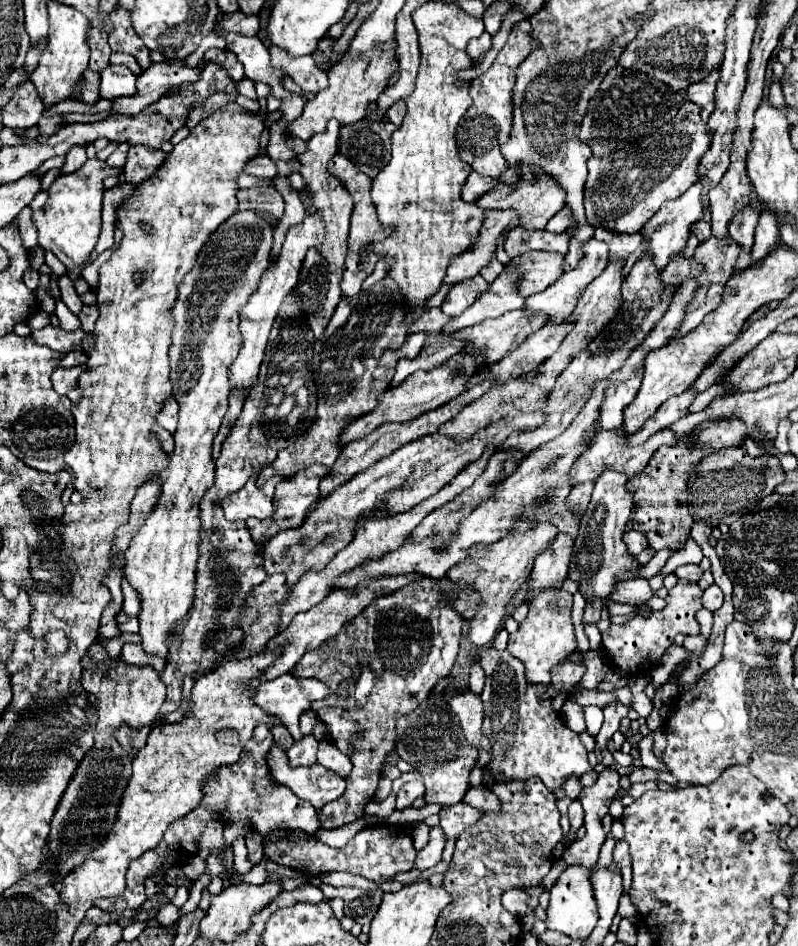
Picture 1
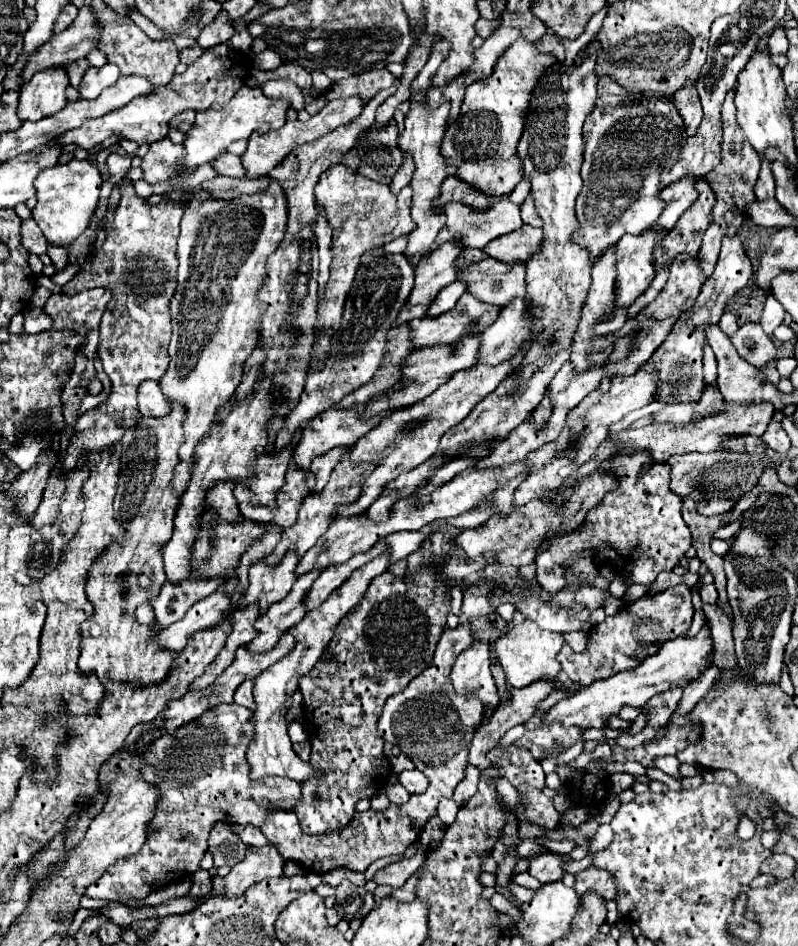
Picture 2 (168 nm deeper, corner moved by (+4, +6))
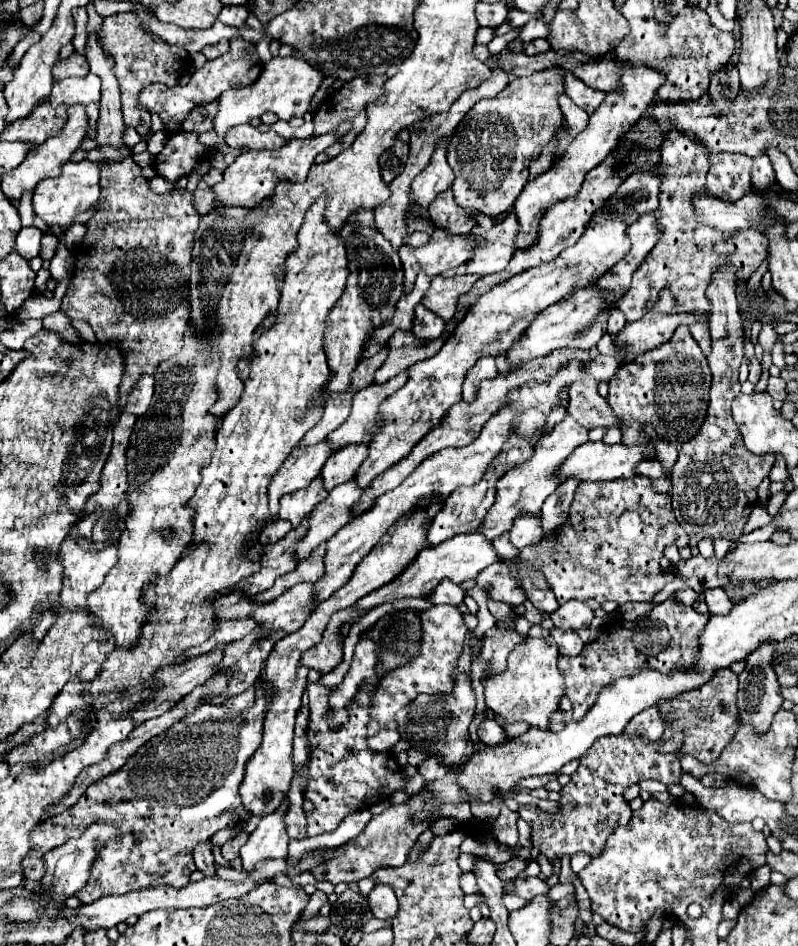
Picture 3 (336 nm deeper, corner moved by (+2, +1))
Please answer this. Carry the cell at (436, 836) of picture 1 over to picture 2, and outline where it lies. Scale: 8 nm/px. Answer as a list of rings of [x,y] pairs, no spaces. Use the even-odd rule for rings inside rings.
[[[418,849],[416,855],[412,855],[410,859],[400,859],[400,861],[396,861],[396,863],[390,863],[390,865],[386,865],[384,869],[380,869],[380,871],[374,875],[374,881],[376,881],[378,885],[402,887],[402,885],[406,883],[406,879],[424,865],[424,859],[426,859],[426,851],[424,851],[424,849]]]

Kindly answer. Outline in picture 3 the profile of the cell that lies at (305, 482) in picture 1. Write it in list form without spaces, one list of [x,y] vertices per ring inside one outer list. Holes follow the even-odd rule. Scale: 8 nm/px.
[[[352,444],[352,446],[346,446],[344,450],[334,452],[322,470],[324,488],[332,490],[334,486],[354,478],[358,468],[362,466],[362,462],[366,458],[368,458],[368,446],[366,444]]]

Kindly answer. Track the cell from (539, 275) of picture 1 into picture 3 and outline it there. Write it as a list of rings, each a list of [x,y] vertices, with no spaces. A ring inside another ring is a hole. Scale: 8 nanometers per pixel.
[[[464,274],[464,276],[454,276],[454,278],[442,278],[442,276],[436,276],[432,282],[430,282],[430,288],[428,288],[428,294],[424,294],[422,298],[422,304],[438,314],[442,320],[450,320],[452,314],[456,312],[456,300],[466,294],[472,284],[476,282],[478,278],[476,276],[470,276],[470,274]]]

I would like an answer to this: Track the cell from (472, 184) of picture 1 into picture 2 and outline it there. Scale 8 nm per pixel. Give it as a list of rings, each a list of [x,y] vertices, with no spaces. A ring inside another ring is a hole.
[[[446,177],[446,181],[442,183],[442,189],[440,189],[438,205],[458,201],[458,203],[466,203],[466,205],[482,211],[482,209],[488,209],[488,205],[492,203],[490,199],[492,197],[486,197],[486,193],[474,189],[472,185],[468,185],[460,177]]]

